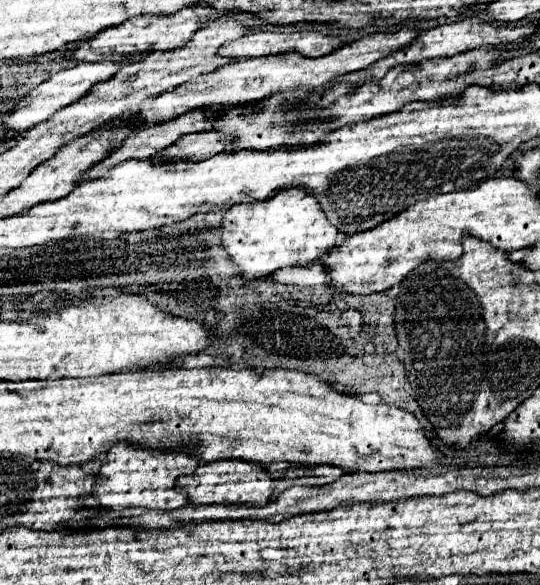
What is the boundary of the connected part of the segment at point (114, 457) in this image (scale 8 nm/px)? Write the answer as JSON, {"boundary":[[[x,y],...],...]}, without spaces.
{"boundary":[[[126,442],[114,444],[108,452],[106,464],[94,484],[94,496],[100,506],[110,510],[122,510],[130,506],[144,506],[152,510],[178,510],[188,504],[182,490],[176,490],[174,482],[178,476],[192,474],[198,468],[198,460],[186,452],[158,452],[158,450],[134,450]]]}

